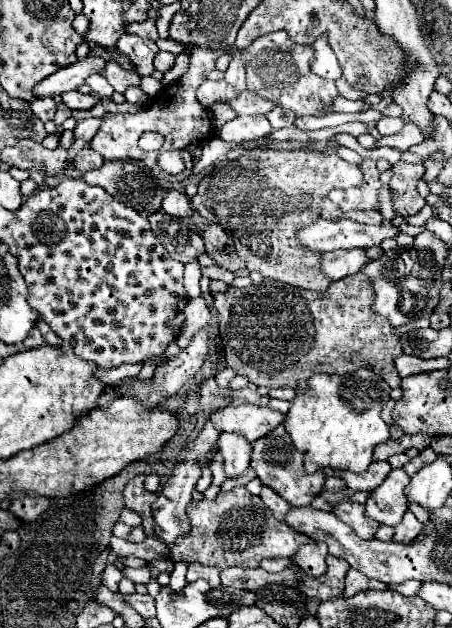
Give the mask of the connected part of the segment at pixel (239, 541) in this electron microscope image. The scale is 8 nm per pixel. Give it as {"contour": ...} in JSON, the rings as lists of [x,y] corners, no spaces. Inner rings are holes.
{"contour":[[[246,487],[222,491],[214,501],[192,501],[188,505],[188,517],[192,521],[188,537],[184,537],[184,541],[176,541],[176,545],[168,545],[172,561],[198,561],[202,565],[214,565],[218,569],[258,567],[258,563],[266,557],[292,559],[298,553],[300,545],[312,541],[304,533],[298,533],[286,523],[276,521],[268,507],[264,507],[262,499],[248,493]]]}

